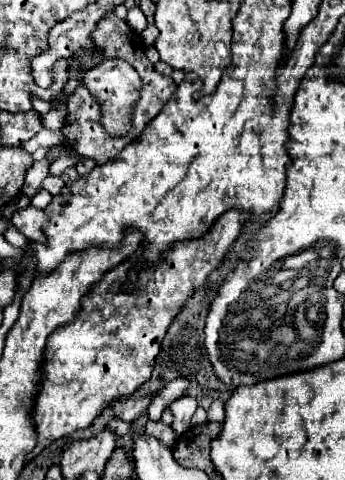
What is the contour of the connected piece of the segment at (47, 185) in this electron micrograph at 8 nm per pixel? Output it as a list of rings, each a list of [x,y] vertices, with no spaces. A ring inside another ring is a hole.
[[[48,174],[48,176],[46,176],[46,180],[44,180],[44,190],[48,190],[52,196],[54,196],[54,194],[58,194],[58,192],[62,190],[62,186],[64,186],[64,180],[62,180],[62,176]]]

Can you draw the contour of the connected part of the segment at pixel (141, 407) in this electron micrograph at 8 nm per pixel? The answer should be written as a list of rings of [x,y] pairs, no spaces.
[[[158,392],[146,394],[146,396],[130,396],[126,400],[120,400],[114,404],[114,414],[120,420],[136,420],[140,414],[144,414],[148,410],[148,406],[152,404],[152,400],[158,396]]]

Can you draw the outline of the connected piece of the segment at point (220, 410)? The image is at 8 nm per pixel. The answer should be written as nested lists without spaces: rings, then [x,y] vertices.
[[[214,400],[210,410],[208,410],[208,420],[214,420],[214,422],[222,422],[224,420],[224,400]]]

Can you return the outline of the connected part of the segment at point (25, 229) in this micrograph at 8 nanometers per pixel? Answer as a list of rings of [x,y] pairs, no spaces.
[[[28,206],[28,208],[20,208],[14,212],[12,216],[12,224],[32,242],[42,242],[44,234],[42,228],[48,224],[48,216],[44,214],[44,210]]]

